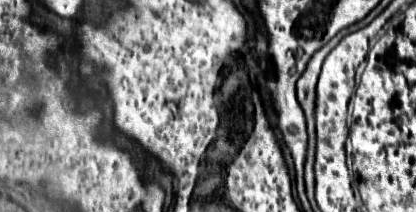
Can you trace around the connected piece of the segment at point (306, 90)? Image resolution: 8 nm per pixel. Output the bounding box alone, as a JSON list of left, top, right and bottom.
[298,27,354,155]

